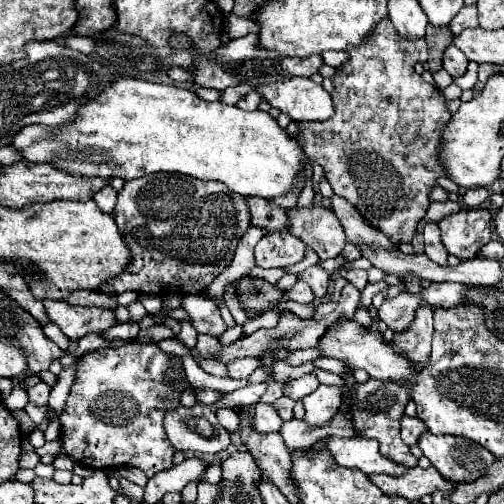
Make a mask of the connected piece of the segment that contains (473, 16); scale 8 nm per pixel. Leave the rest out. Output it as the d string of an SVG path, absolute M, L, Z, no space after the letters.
M463 6L461 12L451 20L449 24L453 28L453 34L457 36L463 28L477 28L477 6Z

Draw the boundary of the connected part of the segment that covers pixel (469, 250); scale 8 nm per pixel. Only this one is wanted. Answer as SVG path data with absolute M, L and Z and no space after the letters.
M459 210L439 220L441 242L449 254L469 260L479 248L491 240L491 212L489 210Z

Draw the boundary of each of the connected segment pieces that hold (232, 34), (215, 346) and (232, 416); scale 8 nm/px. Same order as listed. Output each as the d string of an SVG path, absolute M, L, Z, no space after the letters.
M229 14L227 16L227 36L229 38L241 38L241 36L247 36L247 34L257 34L259 28L257 28L257 22L249 20L249 18L241 18L241 16L235 16L235 14Z
M200 333L197 336L196 348L201 356L206 359L218 361L216 355L219 352L220 347L221 344L218 339L213 337L211 334Z
M219 408L217 412L215 412L215 416L217 416L217 420L219 420L219 424L231 434L231 432L235 432L237 428L239 428L239 414L235 412L235 410L231 410L231 408Z

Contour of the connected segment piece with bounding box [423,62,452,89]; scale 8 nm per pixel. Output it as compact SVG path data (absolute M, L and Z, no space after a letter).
M428 62L423 63L423 67L425 70L429 71L432 74L436 86L439 89L444 89L452 84L452 77L443 68L437 72L431 72Z

